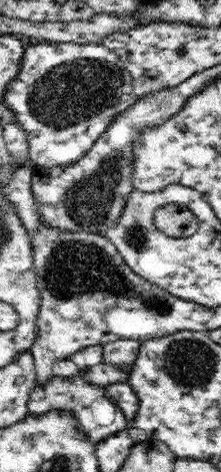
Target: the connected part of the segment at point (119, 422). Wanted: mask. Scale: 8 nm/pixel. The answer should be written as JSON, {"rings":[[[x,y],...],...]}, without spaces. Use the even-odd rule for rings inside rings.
{"rings":[[[103,345],[86,346],[73,354],[71,359],[79,367],[76,374],[70,374],[70,376],[50,374],[46,380],[35,383],[30,393],[27,416],[41,417],[48,413],[66,413],[74,419],[81,436],[94,446],[128,430],[130,422],[124,411],[109,395],[107,387],[94,384],[85,376],[86,373],[89,373],[89,368],[103,362]]]}

